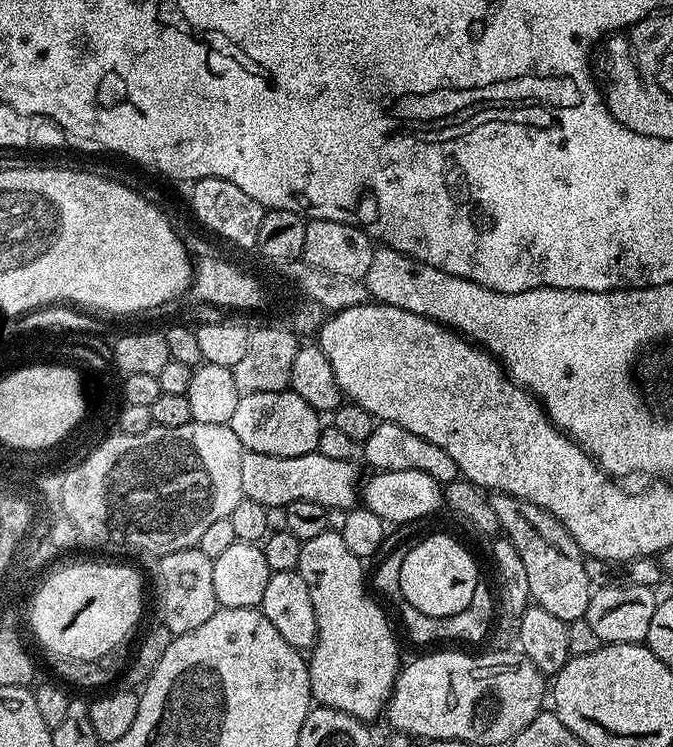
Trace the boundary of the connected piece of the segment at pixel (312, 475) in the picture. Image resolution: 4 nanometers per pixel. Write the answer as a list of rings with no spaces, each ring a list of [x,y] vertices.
[[[245,451],[242,454],[242,490],[247,499],[263,504],[265,508],[270,506],[284,506],[290,502],[305,500],[306,502],[318,502],[318,506],[329,510],[347,510],[357,503],[358,489],[362,484],[362,475],[356,469],[357,465],[351,460],[338,462],[338,458],[326,458],[321,452],[302,454],[298,458],[282,458],[270,454],[258,454]]]

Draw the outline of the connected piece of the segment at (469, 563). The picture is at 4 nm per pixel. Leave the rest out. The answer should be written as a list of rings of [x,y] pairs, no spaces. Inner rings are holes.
[[[434,534],[405,560],[401,580],[413,604],[426,612],[444,613],[454,612],[468,603],[479,573],[475,558],[454,537]]]

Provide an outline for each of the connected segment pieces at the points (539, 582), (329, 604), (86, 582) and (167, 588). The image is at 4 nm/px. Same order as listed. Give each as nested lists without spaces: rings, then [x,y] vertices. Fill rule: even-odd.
[[[505,492],[495,493],[491,502],[494,514],[498,514],[500,532],[514,542],[514,550],[518,550],[522,558],[526,578],[530,581],[532,604],[554,614],[554,618],[564,624],[584,619],[594,589],[590,578],[586,578],[584,551],[578,542],[574,542],[566,526],[542,510],[542,506],[534,506],[534,502],[526,502],[517,496],[507,496]]]
[[[329,530],[301,543],[298,571],[310,590],[316,619],[316,638],[307,657],[312,699],[317,705],[373,722],[388,707],[402,659],[387,614],[364,589],[364,567],[350,554],[339,531]]]
[[[68,564],[39,581],[34,601],[36,630],[32,636],[48,654],[83,660],[102,658],[102,654],[121,647],[123,640],[135,630],[144,612],[144,584],[139,574],[124,564]]]
[[[198,546],[159,557],[160,565],[156,568],[156,604],[160,607],[159,623],[166,630],[170,630],[173,636],[181,636],[190,630],[198,630],[198,626],[202,626],[202,622],[206,622],[215,614],[218,605],[214,594],[214,566],[212,562],[211,558],[202,554],[202,550]]]

